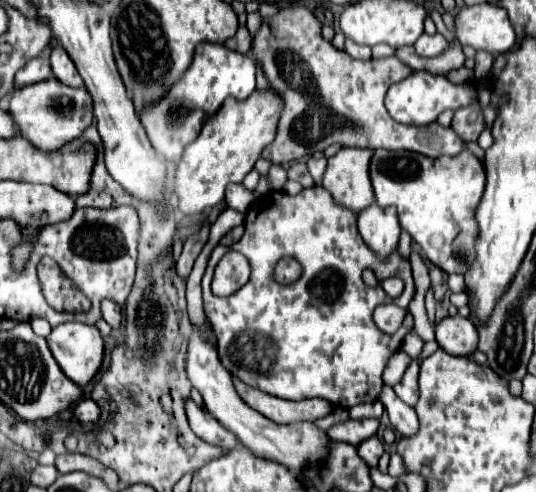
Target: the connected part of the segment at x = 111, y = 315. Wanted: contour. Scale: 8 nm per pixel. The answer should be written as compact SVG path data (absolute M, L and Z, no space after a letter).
M103 300L103 302L101 302L101 314L103 314L105 322L107 322L111 328L119 328L121 322L123 322L121 306L119 306L119 304L113 304L111 300Z

